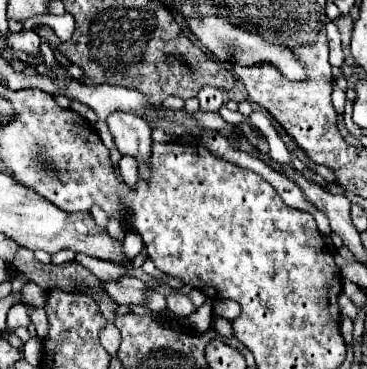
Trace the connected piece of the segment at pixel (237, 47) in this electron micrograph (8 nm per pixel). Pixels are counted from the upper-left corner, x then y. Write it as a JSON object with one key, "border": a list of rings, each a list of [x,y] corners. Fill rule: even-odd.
{"border":[[[205,17],[205,19],[189,19],[189,29],[199,37],[199,41],[219,59],[219,61],[237,61],[241,65],[255,65],[255,63],[273,63],[287,79],[301,81],[305,79],[305,69],[301,63],[293,57],[293,53],[287,47],[281,47],[279,43],[267,43],[259,35],[251,35],[235,25],[231,25],[227,19],[221,17]]]}

